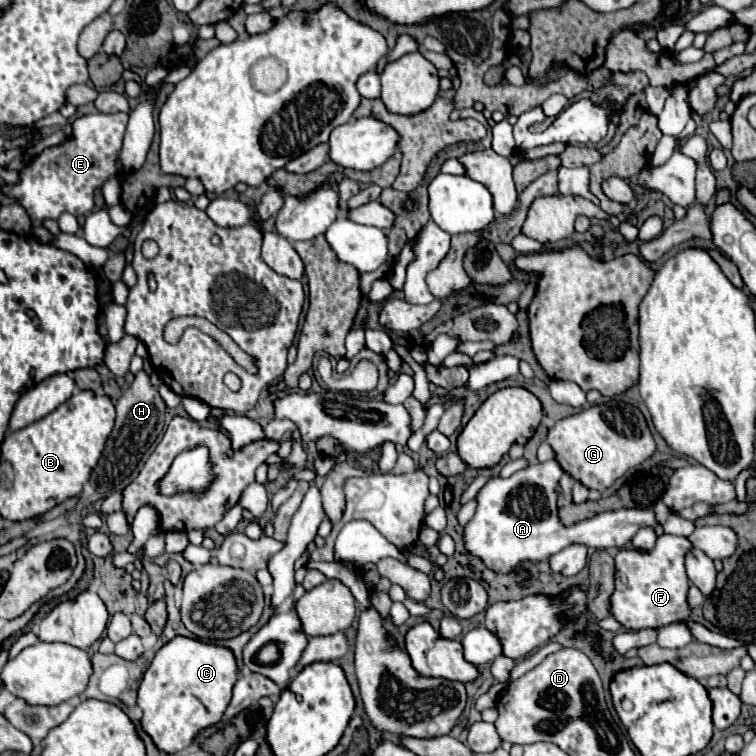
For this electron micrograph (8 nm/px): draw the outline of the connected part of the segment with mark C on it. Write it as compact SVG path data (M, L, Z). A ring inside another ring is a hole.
M182 635L170 639L152 659L138 689L138 705L144 711L142 715L144 731L154 739L154 743L162 753L180 753L182 749L186 749L196 741L196 735L204 727L220 723L232 699L232 687L236 681L238 681L238 665L232 649Z

